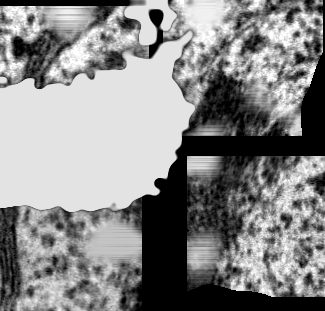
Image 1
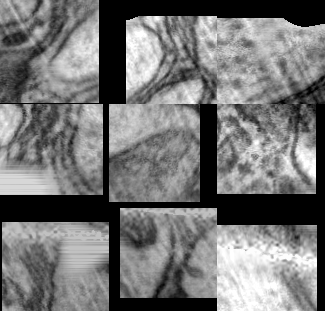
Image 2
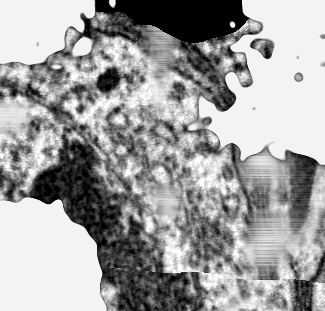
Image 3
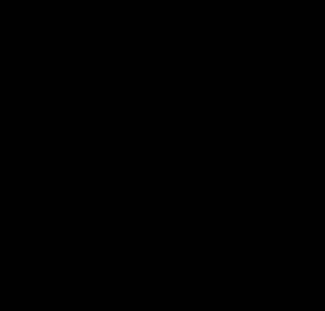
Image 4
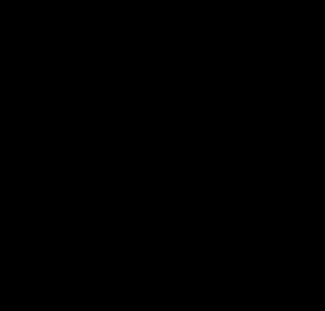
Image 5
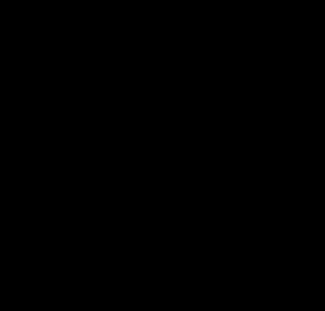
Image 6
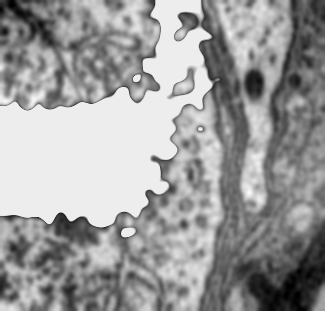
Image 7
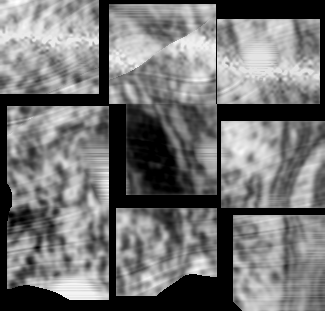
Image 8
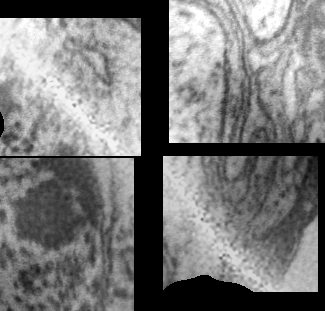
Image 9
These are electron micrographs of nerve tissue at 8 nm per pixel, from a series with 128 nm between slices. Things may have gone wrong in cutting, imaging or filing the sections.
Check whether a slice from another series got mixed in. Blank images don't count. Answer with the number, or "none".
2

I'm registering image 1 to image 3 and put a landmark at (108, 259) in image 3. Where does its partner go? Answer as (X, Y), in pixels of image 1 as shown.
(213, 201)

